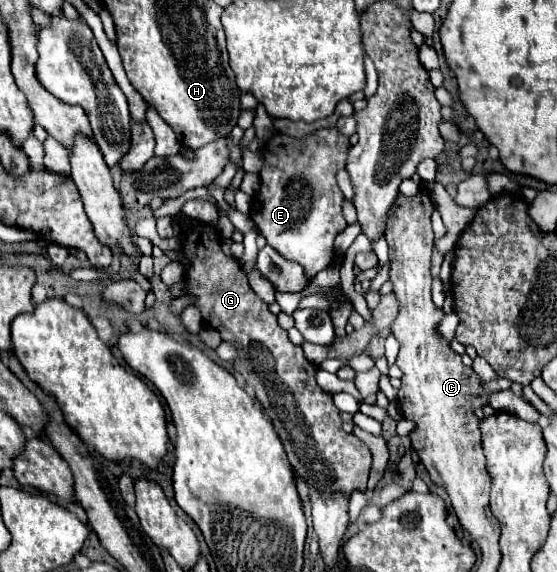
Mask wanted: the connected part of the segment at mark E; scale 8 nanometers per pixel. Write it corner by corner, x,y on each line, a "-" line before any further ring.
337,127
319,129
303,139
275,133
263,149
261,191
253,199
251,219
255,219
255,227
267,239
267,245
283,257
299,261
309,277
333,263
333,241
347,227
341,211
345,197
335,173
345,169
349,149
349,137
339,133

